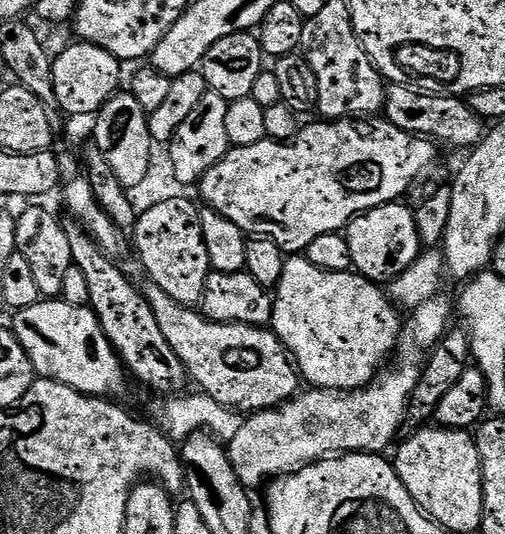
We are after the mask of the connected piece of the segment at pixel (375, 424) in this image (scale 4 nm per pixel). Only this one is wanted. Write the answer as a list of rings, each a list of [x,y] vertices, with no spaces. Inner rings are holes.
[[[433,298],[411,309],[412,320],[403,323],[398,351],[390,366],[379,372],[365,388],[341,393],[325,388],[304,390],[308,392],[301,391],[276,408],[251,413],[231,433],[232,441],[226,444],[234,474],[245,488],[255,490],[269,478],[298,472],[333,454],[380,454],[385,451],[383,448],[391,449],[392,439],[400,432],[400,424],[402,428],[405,423],[408,403],[414,394],[414,386],[418,386],[420,373],[428,363],[432,349],[450,328],[448,308],[438,301]]]

